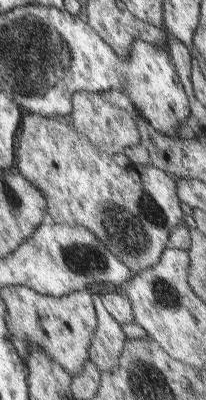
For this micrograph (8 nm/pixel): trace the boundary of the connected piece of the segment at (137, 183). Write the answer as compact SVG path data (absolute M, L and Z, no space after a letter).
M26 114L24 132L21 133L17 169L39 186L47 195L50 218L63 224L82 224L96 231L108 248L126 261L134 276L152 268L161 261L163 252L169 247L171 234L175 228L186 222L186 213L182 211L176 177L162 168L151 165L124 167L120 159L99 150L87 136L80 134L72 120L63 117Z

